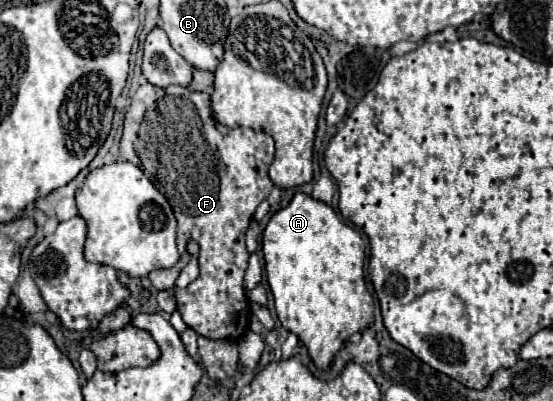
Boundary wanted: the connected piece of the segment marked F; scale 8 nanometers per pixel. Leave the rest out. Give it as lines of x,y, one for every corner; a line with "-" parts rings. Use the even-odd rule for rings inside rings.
150,82
140,84
136,90
132,104
124,118
124,134
120,140
120,156
132,164
136,164
148,180
168,198
176,220
178,220
178,248
180,248
180,262
174,266
174,270
156,270
150,274
150,282
158,290
170,290
176,296
178,312
182,314
182,320
196,330
200,336
220,340
238,340
248,330
248,318
250,318
250,302
246,298
242,278
248,266
250,254
244,246
244,234
252,220
254,210
258,204
270,196
274,184
268,178
268,166
274,158
274,140
266,132
254,132
250,128
226,128
214,120
204,122
202,130
198,130
198,122
202,122
202,116
198,116
198,110
194,102
190,100
190,90
184,86
168,86
158,88
-
188,240
194,240
200,246
198,264
200,264
200,276
188,284
186,288
176,288
176,278
182,272
182,268
190,262
190,254
186,250

